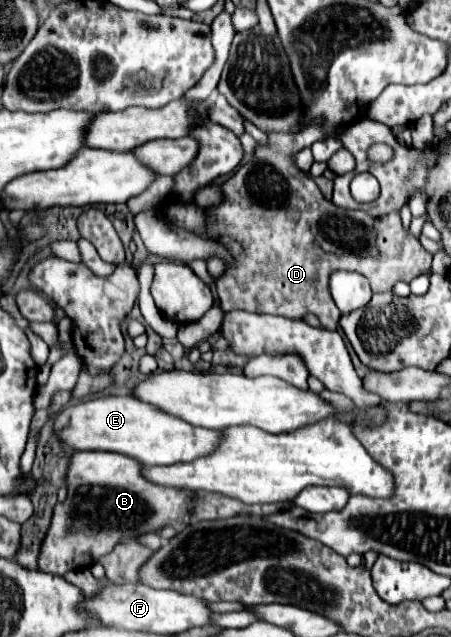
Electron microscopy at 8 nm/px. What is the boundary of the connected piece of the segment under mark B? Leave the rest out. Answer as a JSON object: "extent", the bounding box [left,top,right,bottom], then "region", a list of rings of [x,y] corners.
{"extent":[40,452,194,576],"region":[[[74,452],[70,456],[70,466],[66,474],[68,498],[64,504],[58,504],[54,508],[52,526],[40,552],[40,570],[64,576],[68,570],[90,568],[100,556],[108,554],[118,542],[136,538],[144,532],[158,532],[162,526],[166,526],[168,520],[188,522],[194,492],[152,484],[142,476],[142,468],[144,466],[138,464],[136,460],[114,452]]]}

